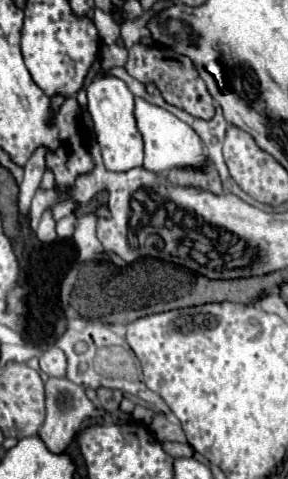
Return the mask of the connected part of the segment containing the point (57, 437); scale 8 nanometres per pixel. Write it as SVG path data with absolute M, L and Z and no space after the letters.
M49 377L45 383L45 405L47 405L47 417L43 427L39 429L39 439L45 443L45 447L51 453L65 453L71 443L71 439L75 437L75 433L79 431L83 419L87 417L97 417L103 415L101 409L97 409L85 395L85 391L71 383L69 379L57 379L57 377Z

